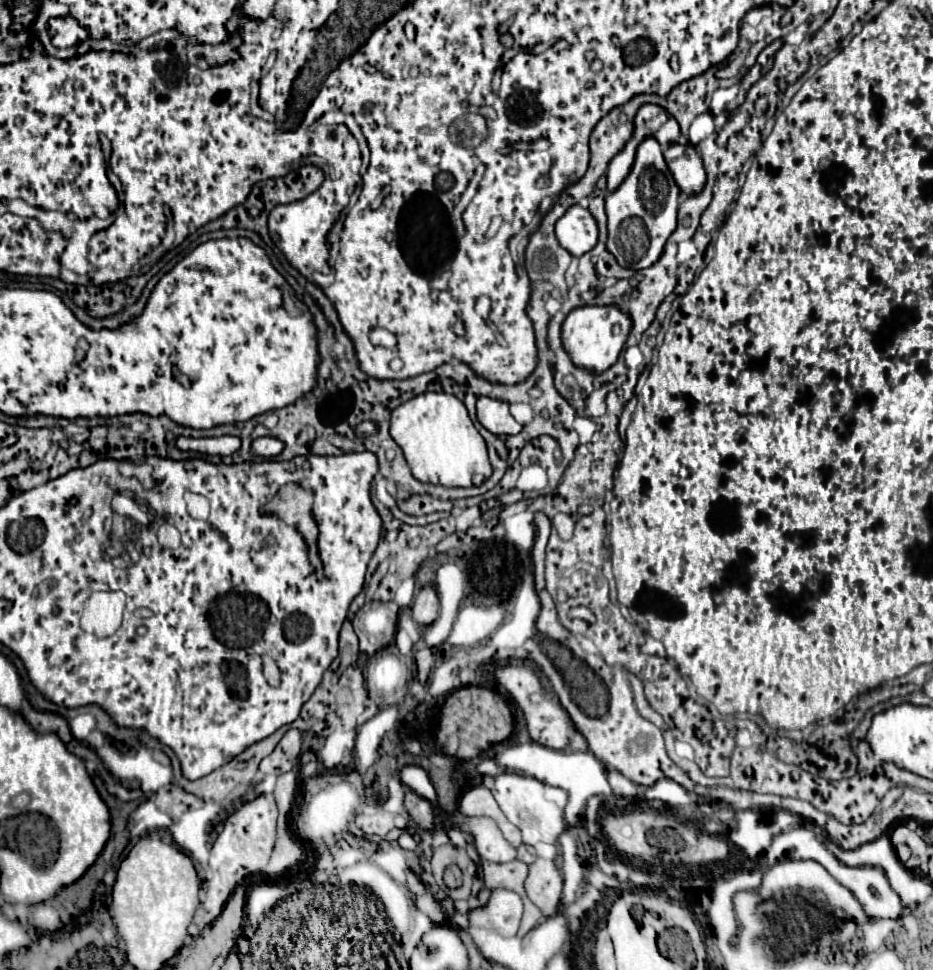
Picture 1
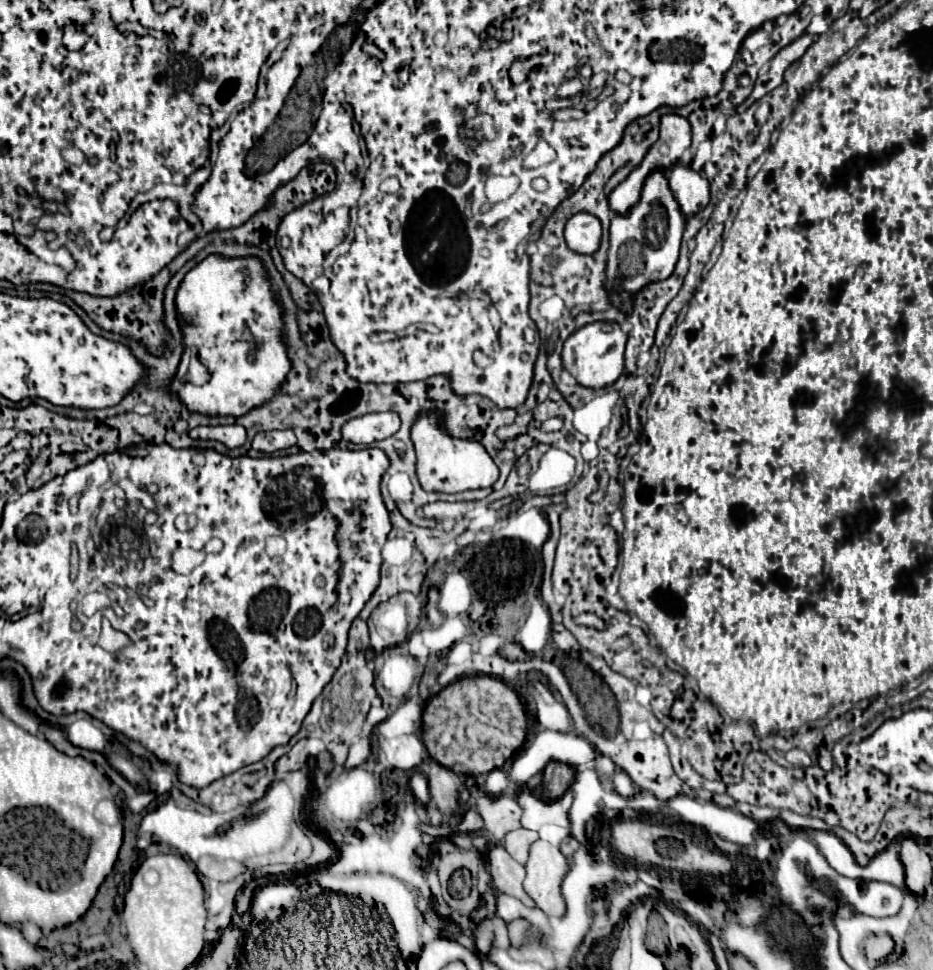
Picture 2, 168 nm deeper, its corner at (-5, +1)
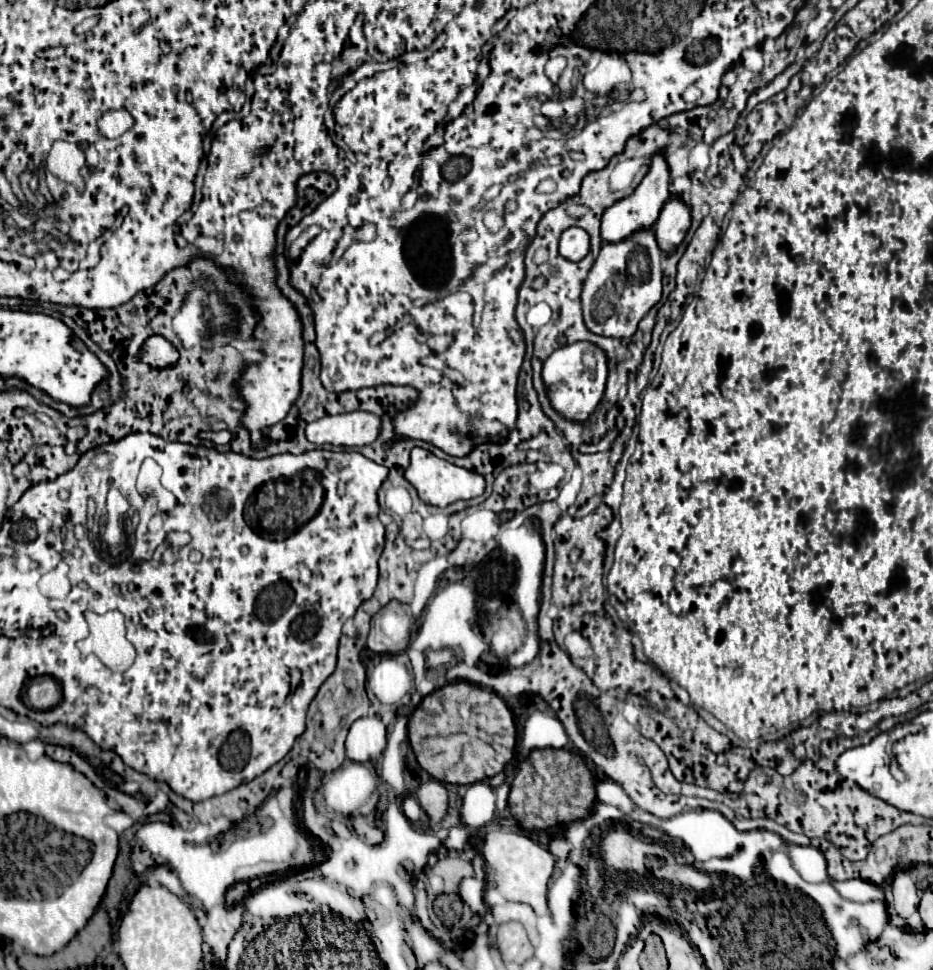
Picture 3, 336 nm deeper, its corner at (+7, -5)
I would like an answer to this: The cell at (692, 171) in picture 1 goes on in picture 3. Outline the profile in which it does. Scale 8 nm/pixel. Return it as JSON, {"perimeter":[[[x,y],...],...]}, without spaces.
{"perimeter":[[[669,197],[655,223],[655,237],[665,253],[675,251],[691,225],[691,207],[681,197]]]}

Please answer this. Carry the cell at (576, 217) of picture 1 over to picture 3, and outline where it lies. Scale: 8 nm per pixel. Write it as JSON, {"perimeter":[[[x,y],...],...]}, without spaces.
{"perimeter":[[[569,227],[561,233],[559,255],[569,261],[581,261],[589,253],[589,235],[581,227]]]}

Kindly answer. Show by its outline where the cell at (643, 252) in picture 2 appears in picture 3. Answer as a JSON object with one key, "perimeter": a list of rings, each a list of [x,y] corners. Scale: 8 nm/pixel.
{"perimeter":[[[639,229],[617,243],[603,243],[583,285],[583,317],[589,331],[607,337],[631,337],[643,315],[661,299],[663,249],[653,229]]]}

